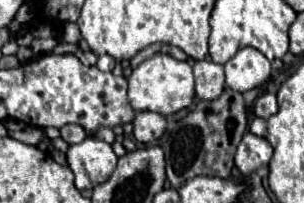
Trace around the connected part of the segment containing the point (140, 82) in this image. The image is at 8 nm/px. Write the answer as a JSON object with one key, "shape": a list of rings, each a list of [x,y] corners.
{"shape":[[[155,53],[151,59],[143,61],[137,69],[133,69],[129,77],[129,101],[135,111],[155,111],[161,115],[177,113],[189,107],[195,99],[193,91],[193,69],[187,61],[177,61],[171,55]]]}

